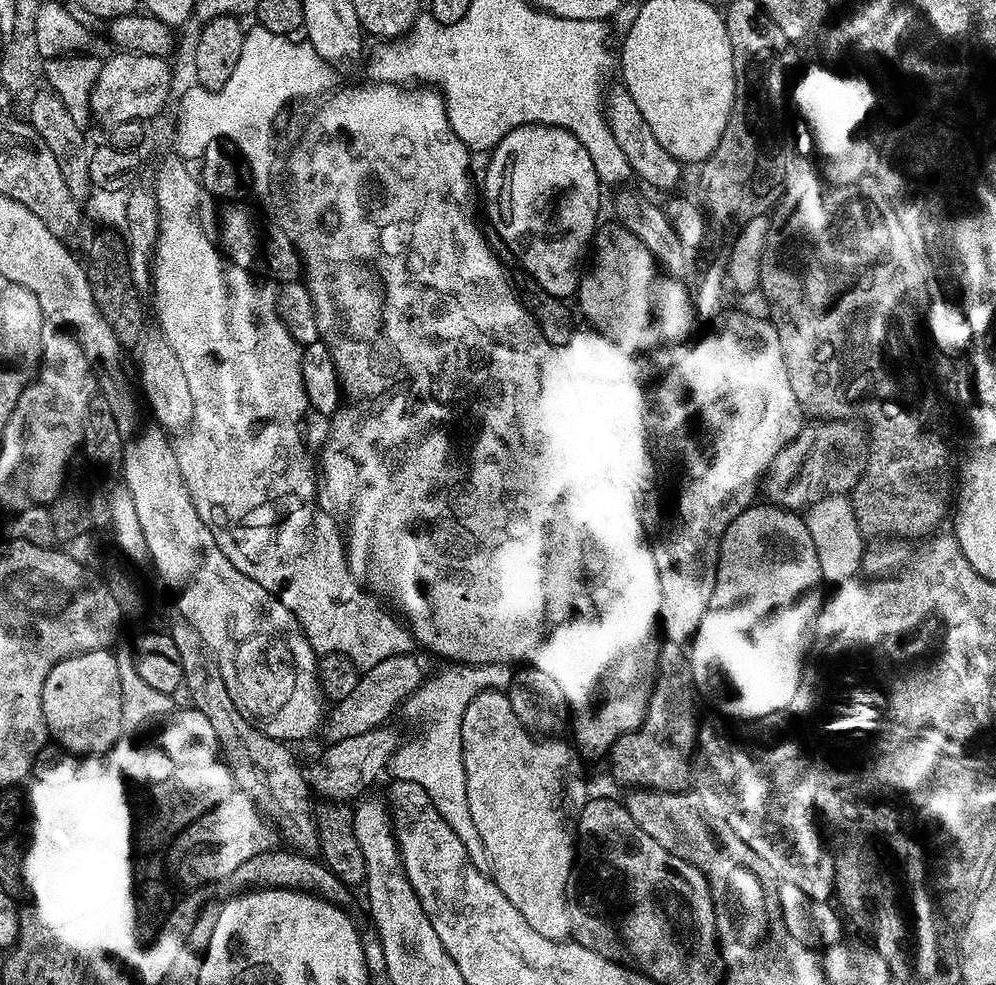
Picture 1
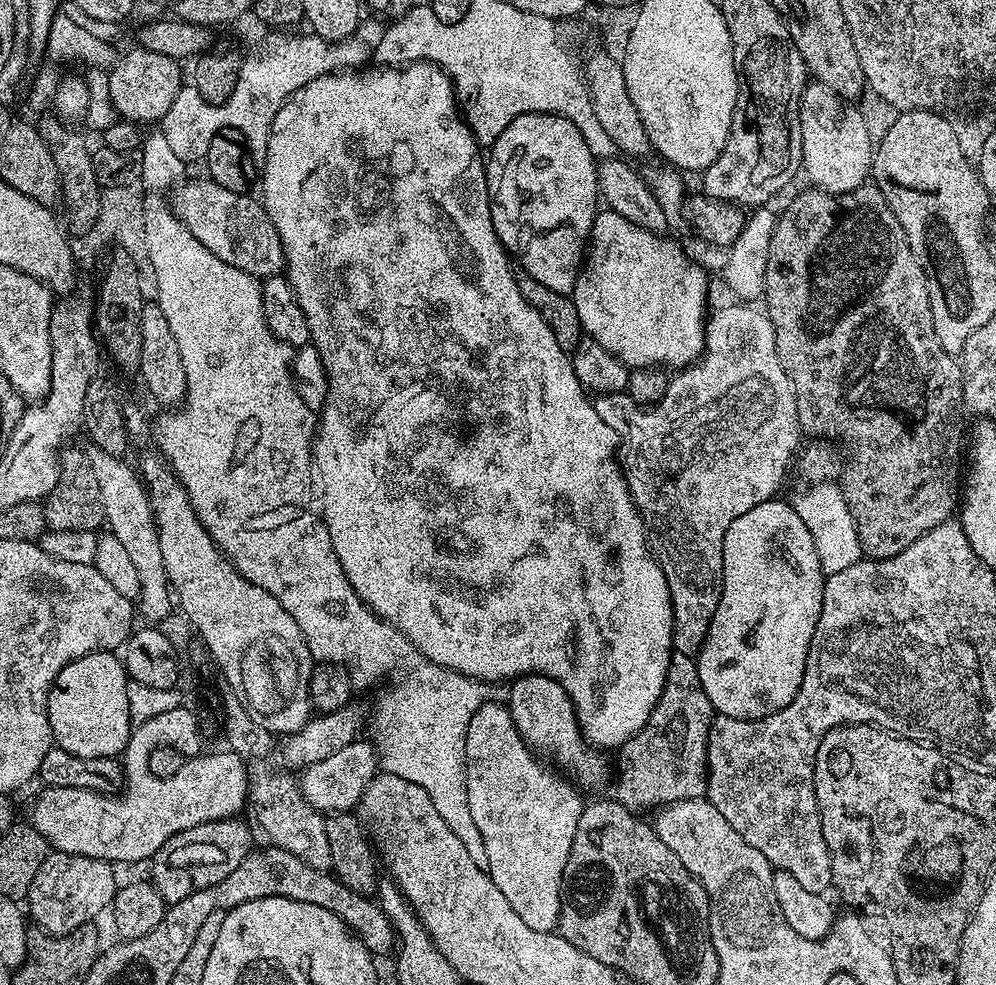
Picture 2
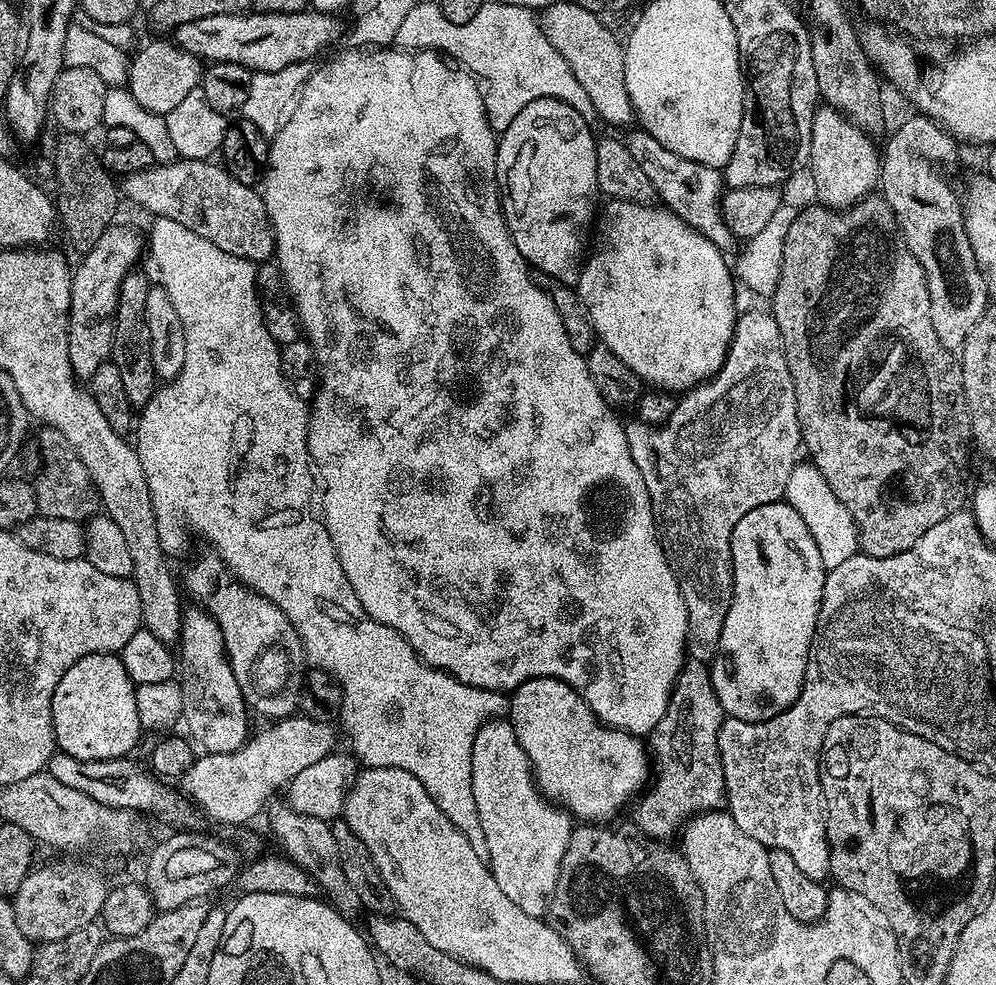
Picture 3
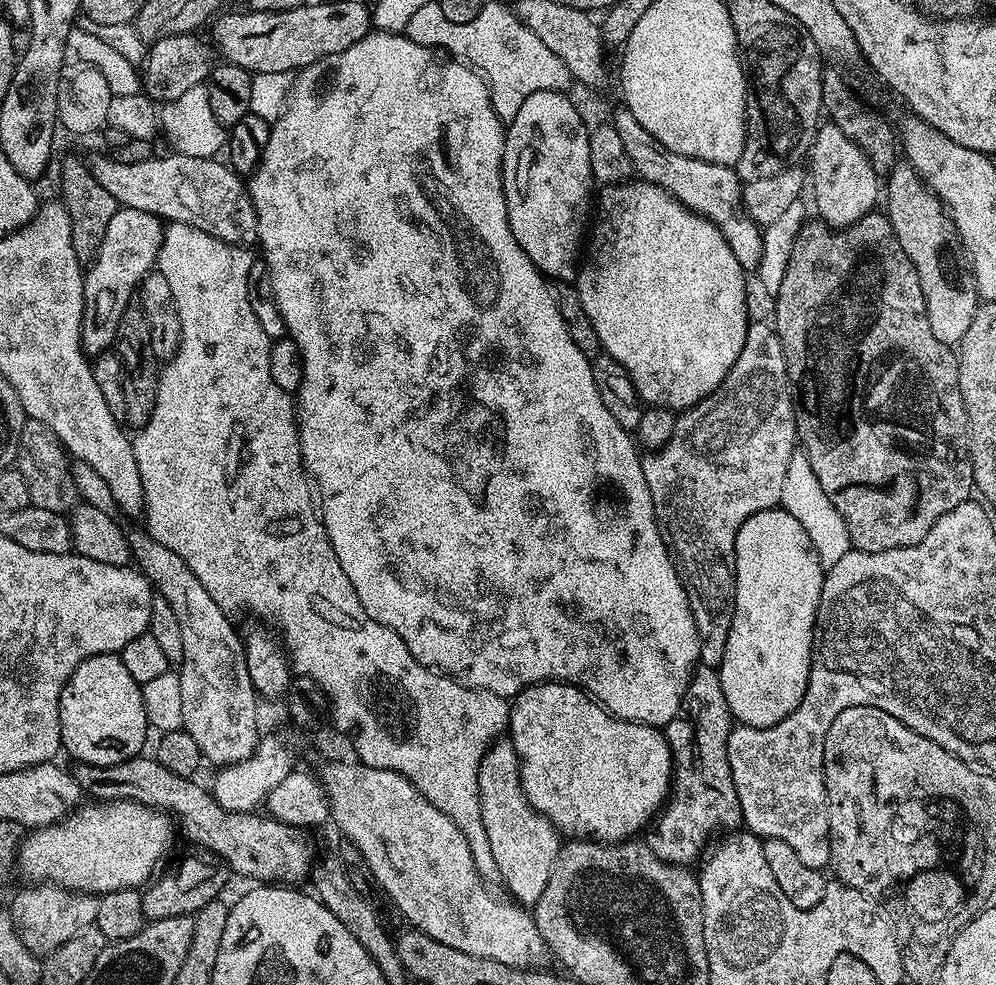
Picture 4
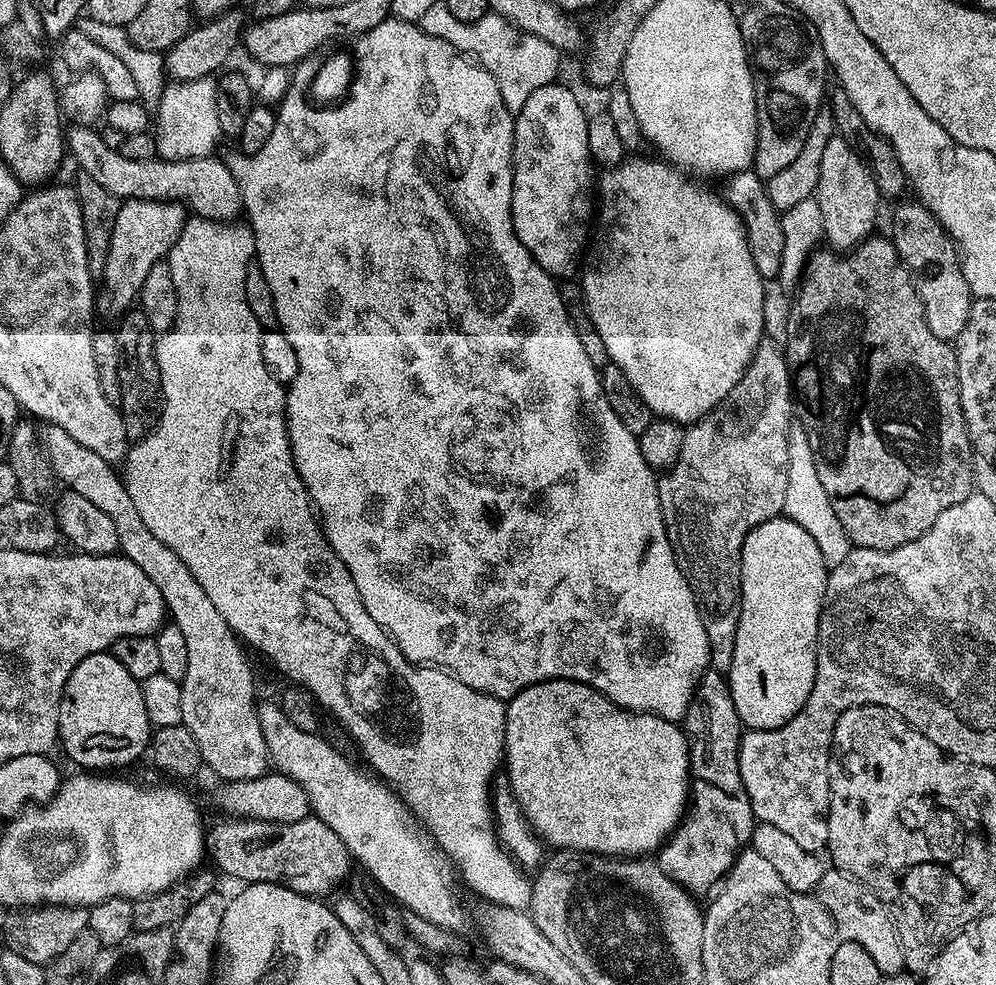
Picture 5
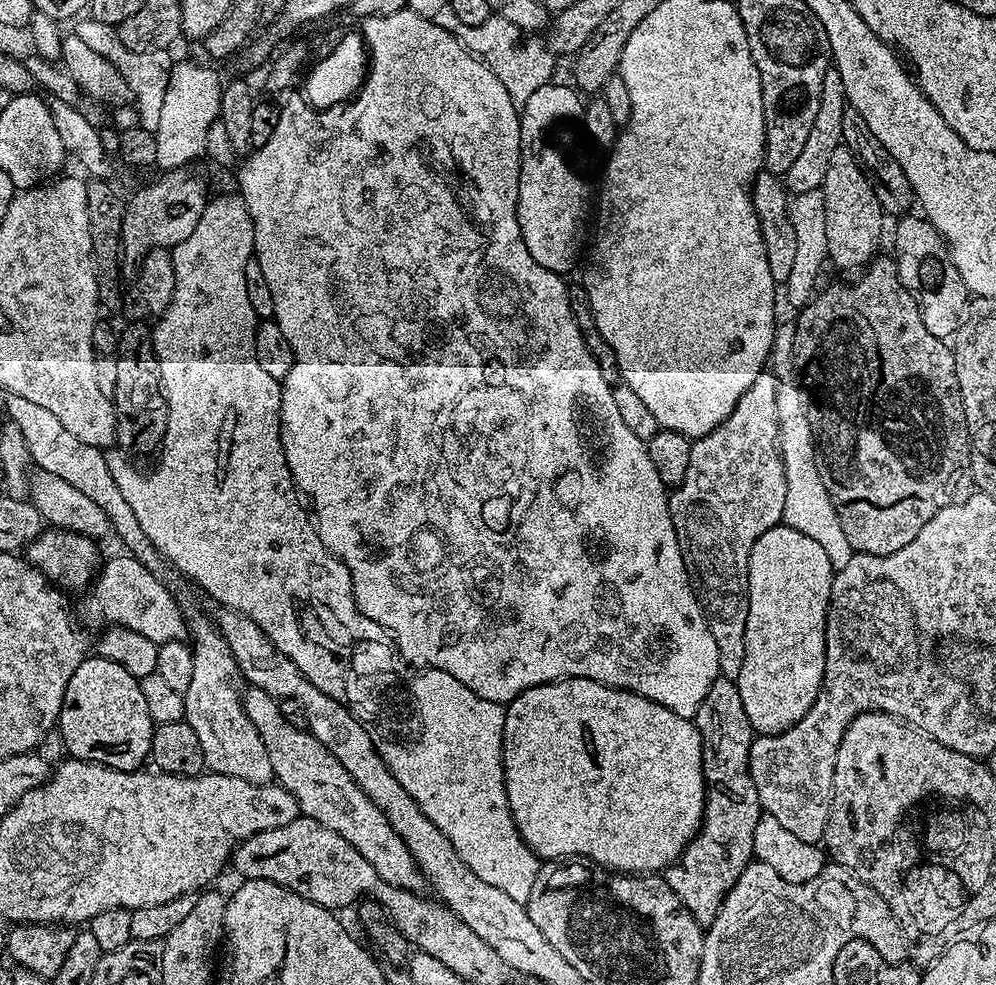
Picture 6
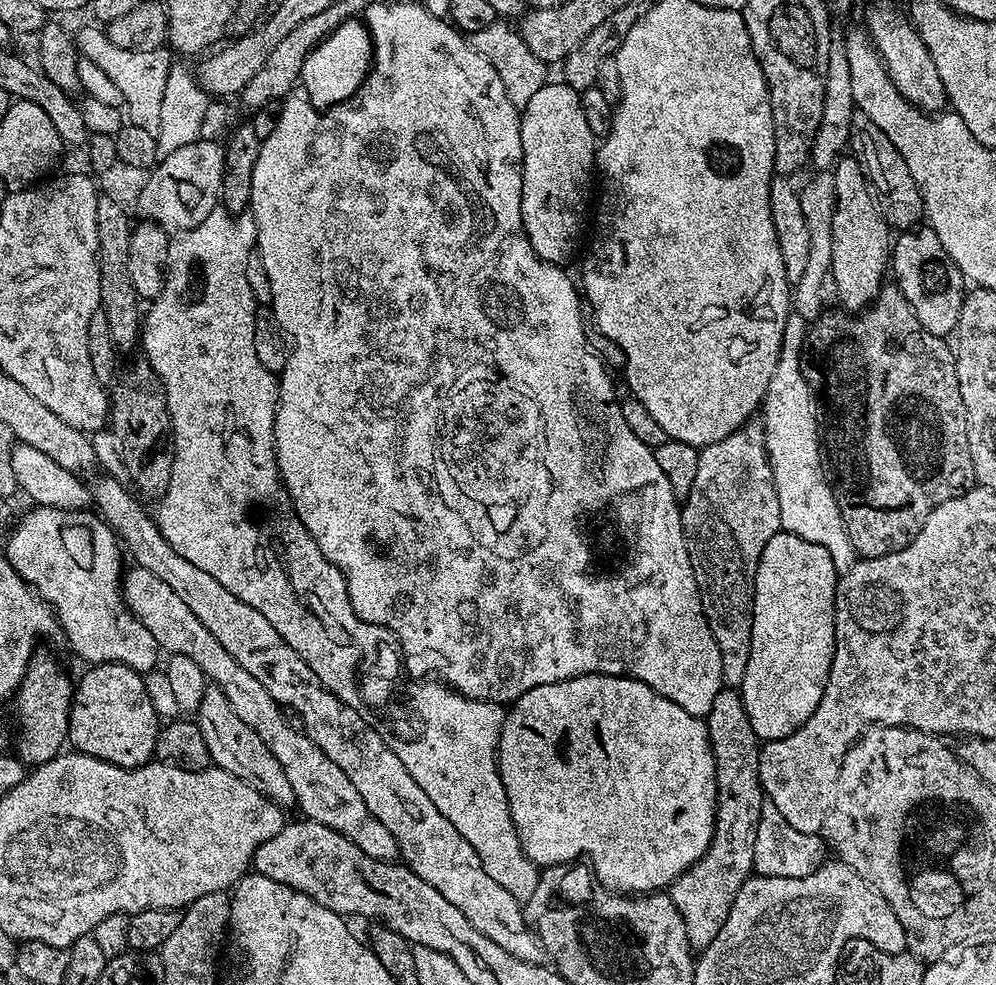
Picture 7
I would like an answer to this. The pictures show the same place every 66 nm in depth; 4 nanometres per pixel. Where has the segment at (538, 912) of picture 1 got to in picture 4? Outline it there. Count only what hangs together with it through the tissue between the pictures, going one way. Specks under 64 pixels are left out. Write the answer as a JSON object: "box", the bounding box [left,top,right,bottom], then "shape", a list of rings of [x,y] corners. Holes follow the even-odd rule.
{"box":[478,739,562,906],"shape":[[[497,739],[485,750],[478,766],[478,798],[482,810],[482,827],[486,829],[486,839],[490,841],[490,854],[494,854],[494,862],[498,866],[498,877],[508,887],[508,893],[522,906],[535,906],[538,898],[542,898],[542,890],[546,890],[546,878],[550,878],[550,870],[554,866],[556,856],[560,853],[562,837],[556,827],[546,819],[526,798],[520,781],[520,759],[514,746],[507,739]]]}

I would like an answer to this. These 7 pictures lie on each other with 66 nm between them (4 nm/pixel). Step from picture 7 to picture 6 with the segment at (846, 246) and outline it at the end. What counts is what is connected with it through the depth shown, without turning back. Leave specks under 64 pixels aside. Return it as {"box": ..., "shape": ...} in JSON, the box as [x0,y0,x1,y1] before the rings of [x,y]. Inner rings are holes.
{"box":[822,146,886,272],"shape":[[[841,146],[834,150],[826,169],[822,191],[826,206],[828,260],[836,263],[844,272],[851,268],[867,268],[879,253],[876,251],[880,248],[880,235],[884,232],[886,214],[880,208],[876,188],[851,147]]]}

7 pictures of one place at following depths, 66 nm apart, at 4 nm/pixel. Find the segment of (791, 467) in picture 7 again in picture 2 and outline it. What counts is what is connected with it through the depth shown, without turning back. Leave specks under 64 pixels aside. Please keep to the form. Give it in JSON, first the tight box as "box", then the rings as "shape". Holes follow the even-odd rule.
{"box":[791,482,862,577],"shape":[[[812,482],[805,492],[800,492],[791,501],[792,508],[802,518],[810,538],[814,538],[814,550],[818,550],[818,562],[825,577],[838,574],[862,559],[860,541],[856,539],[856,523],[850,514],[850,506],[844,497],[844,489],[836,482]]]}

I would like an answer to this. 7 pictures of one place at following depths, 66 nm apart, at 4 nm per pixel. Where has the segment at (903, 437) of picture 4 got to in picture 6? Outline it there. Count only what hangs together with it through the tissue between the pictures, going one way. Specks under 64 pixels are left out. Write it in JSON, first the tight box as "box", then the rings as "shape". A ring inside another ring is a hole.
{"box":[792,259,974,556],"shape":[[[873,259],[853,284],[832,284],[825,292],[817,291],[808,305],[799,309],[794,330],[794,350],[792,351],[792,367],[798,377],[798,383],[810,397],[808,421],[812,431],[812,443],[816,446],[816,465],[822,478],[822,486],[826,486],[826,494],[830,494],[830,502],[834,502],[834,510],[838,514],[838,522],[842,522],[842,531],[846,533],[846,542],[850,542],[853,553],[865,552],[875,556],[894,554],[894,550],[902,550],[902,546],[910,546],[914,538],[918,538],[918,530],[951,504],[966,502],[974,491],[972,483],[972,443],[968,440],[966,414],[962,406],[962,394],[958,386],[956,359],[951,347],[939,340],[930,330],[926,330],[926,322],[922,322],[922,314],[906,286],[902,286],[900,275],[896,273],[895,259]]]}

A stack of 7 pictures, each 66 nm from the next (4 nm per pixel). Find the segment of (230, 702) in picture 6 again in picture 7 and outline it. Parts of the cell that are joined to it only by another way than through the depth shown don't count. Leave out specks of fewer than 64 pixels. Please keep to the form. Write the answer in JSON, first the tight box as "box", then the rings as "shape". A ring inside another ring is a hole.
{"box":[194,687,295,805],"shape":[[[205,687],[200,708],[194,713],[194,719],[202,730],[202,738],[206,738],[206,747],[210,749],[210,758],[215,767],[234,774],[234,778],[242,778],[242,782],[254,786],[254,790],[258,790],[275,804],[295,805],[294,790],[290,788],[286,774],[282,774],[282,766],[278,766],[278,758],[274,758],[274,754],[266,750],[266,742],[258,738],[255,730],[246,726],[246,722],[242,722],[238,714],[234,714],[230,702],[226,702],[226,694],[222,694],[220,688]]]}

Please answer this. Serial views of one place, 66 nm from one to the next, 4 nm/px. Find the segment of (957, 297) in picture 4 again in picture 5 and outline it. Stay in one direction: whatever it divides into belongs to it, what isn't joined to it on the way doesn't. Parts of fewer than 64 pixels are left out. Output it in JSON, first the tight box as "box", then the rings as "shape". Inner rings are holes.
{"box":[890,202,974,341],"shape":[[[919,202],[897,206],[892,216],[890,236],[912,275],[912,281],[916,283],[930,330],[934,330],[939,340],[955,341],[962,326],[966,326],[974,297],[964,277],[962,260],[952,237],[937,222],[936,215]]]}

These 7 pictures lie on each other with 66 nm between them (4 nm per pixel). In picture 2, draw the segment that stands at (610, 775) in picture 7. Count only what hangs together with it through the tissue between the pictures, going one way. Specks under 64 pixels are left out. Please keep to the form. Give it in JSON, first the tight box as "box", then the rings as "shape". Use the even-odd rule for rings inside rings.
{"box":[506,674,600,785],"shape":[[[535,674],[513,679],[506,707],[512,716],[518,734],[522,734],[528,747],[539,750],[541,753],[542,751],[549,752],[556,759],[557,769],[568,774],[576,772],[575,779],[581,785],[590,783],[592,776],[599,774],[600,760],[596,757],[599,755],[589,747],[584,735],[580,733],[580,723],[576,721],[572,699],[568,697],[566,690],[558,681],[550,679],[549,676]]]}

